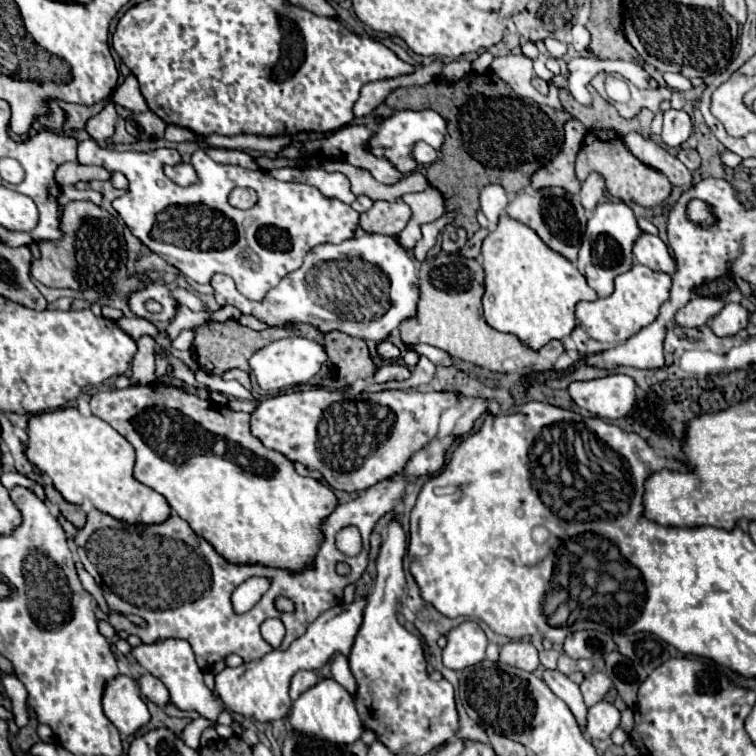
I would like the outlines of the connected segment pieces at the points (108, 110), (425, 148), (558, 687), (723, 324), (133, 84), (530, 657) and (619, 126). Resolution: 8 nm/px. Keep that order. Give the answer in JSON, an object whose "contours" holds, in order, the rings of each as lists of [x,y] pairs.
{"contours":[[[[108,101],[100,113],[86,123],[86,132],[95,139],[100,146],[107,146],[107,142],[115,132],[119,115],[114,111],[114,103]]],[[[424,143],[416,145],[416,161],[420,161],[422,165],[430,165],[436,157],[438,155],[436,155],[436,151],[430,145],[424,145]]],[[[544,669],[544,681],[552,689],[554,695],[558,695],[574,713],[580,727],[584,727],[586,721],[586,705],[582,701],[582,693],[574,681],[568,679],[568,675],[560,673],[558,669]]],[[[726,303],[724,309],[708,325],[718,337],[730,337],[736,335],[740,329],[746,329],[748,317],[750,317],[748,309],[742,307],[740,303]]],[[[130,75],[122,85],[120,89],[114,91],[114,101],[134,113],[140,113],[140,111],[148,111],[148,105],[146,105],[146,99],[142,97],[140,93],[140,85],[136,81],[134,75]]],[[[508,641],[500,647],[500,661],[524,671],[534,671],[540,665],[538,651],[530,641]]],[[[588,89],[592,95],[592,105],[586,107],[584,115],[574,115],[576,119],[580,119],[588,131],[590,129],[616,129],[620,135],[626,135],[630,131],[638,131],[644,133],[646,137],[650,135],[650,121],[652,117],[640,117],[640,119],[622,119],[618,115],[618,111],[612,105],[606,105],[606,101],[596,93],[596,89]]]]}

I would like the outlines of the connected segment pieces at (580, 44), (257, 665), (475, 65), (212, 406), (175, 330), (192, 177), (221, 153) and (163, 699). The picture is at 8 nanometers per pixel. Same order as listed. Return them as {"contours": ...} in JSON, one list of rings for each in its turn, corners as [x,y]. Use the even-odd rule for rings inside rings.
{"contours":[[[[574,25],[572,27],[572,47],[576,49],[576,51],[582,51],[582,49],[586,49],[588,47],[588,43],[590,43],[590,33],[588,33],[588,29],[584,27],[584,25]]],[[[352,601],[348,605],[344,603],[324,611],[308,627],[308,631],[300,639],[296,639],[286,651],[274,649],[262,659],[242,663],[240,667],[224,667],[214,677],[214,691],[220,693],[220,699],[232,713],[240,713],[256,721],[276,721],[286,717],[292,707],[292,699],[288,697],[288,685],[292,675],[300,669],[320,669],[336,653],[342,653],[348,659],[354,637],[362,625],[362,609],[364,601]]],[[[484,51],[476,61],[472,61],[472,69],[474,69],[476,73],[484,73],[484,71],[490,69],[490,61],[492,61],[492,59],[494,59],[494,55],[488,53],[488,51]]],[[[130,385],[126,389],[100,391],[92,395],[90,409],[136,449],[134,477],[164,495],[170,509],[222,557],[232,563],[262,563],[290,571],[310,567],[322,541],[320,521],[332,513],[338,501],[330,487],[312,477],[300,477],[284,455],[266,449],[252,437],[248,413],[236,413],[214,401],[164,385]]],[[[178,307],[178,315],[174,317],[174,321],[166,327],[166,331],[164,331],[164,335],[166,335],[166,339],[176,339],[178,337],[178,333],[182,331],[182,329],[194,329],[194,327],[198,327],[198,325],[202,325],[202,323],[208,323],[210,321],[210,315],[206,313],[206,311],[190,311],[188,307]]],[[[182,163],[182,165],[174,165],[174,167],[164,167],[164,173],[178,185],[188,187],[198,183],[198,175],[196,169],[192,167],[192,163]]],[[[206,147],[208,157],[212,157],[218,163],[232,163],[232,165],[242,165],[242,167],[252,167],[258,169],[258,165],[252,161],[252,157],[246,151],[234,151],[234,149],[216,149],[216,147]]],[[[144,673],[138,683],[140,683],[140,691],[142,691],[152,703],[156,703],[158,707],[166,707],[166,705],[170,703],[170,693],[168,693],[166,685],[164,685],[160,679],[152,677],[150,673]]]]}

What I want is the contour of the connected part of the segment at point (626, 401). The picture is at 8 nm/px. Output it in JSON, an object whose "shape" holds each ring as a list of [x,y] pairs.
{"shape":[[[606,375],[568,385],[572,401],[602,419],[624,417],[636,399],[636,383],[628,375]]]}

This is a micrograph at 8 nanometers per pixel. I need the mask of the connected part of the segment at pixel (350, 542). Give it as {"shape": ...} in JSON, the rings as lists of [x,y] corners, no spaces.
{"shape":[[[355,526],[343,528],[336,535],[336,546],[342,553],[355,556],[362,550],[362,541],[359,530]]]}

